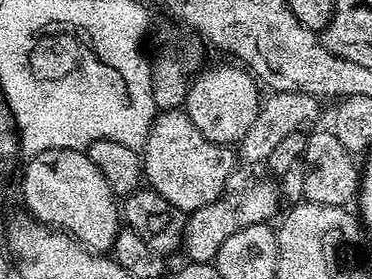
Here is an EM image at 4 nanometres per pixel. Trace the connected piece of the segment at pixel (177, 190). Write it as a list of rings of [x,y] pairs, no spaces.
[[[162,110],[154,117],[141,158],[145,183],[169,204],[189,214],[211,204],[227,191],[226,183],[234,172],[236,152],[233,147],[206,140],[204,134],[192,126],[185,111]]]

